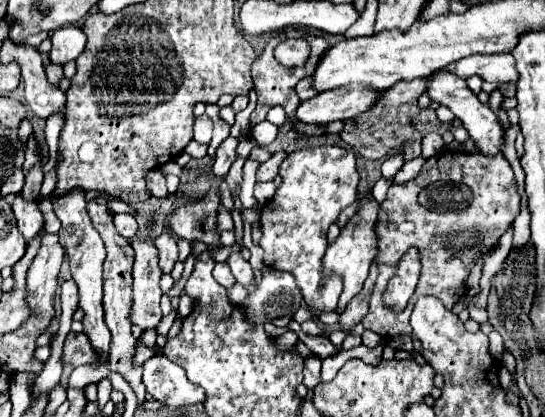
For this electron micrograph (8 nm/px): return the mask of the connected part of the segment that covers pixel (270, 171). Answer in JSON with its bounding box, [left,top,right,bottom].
[257,152,287,180]

